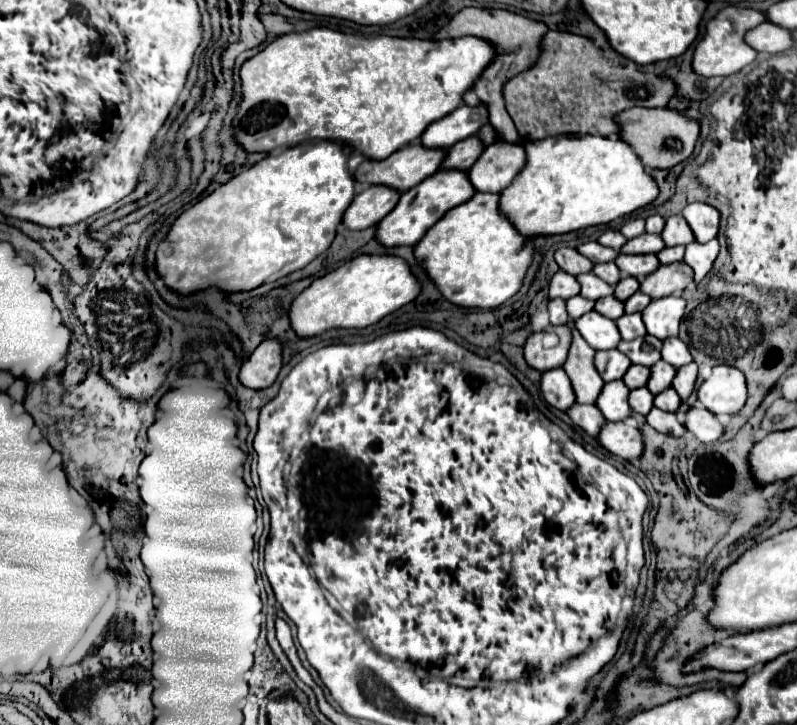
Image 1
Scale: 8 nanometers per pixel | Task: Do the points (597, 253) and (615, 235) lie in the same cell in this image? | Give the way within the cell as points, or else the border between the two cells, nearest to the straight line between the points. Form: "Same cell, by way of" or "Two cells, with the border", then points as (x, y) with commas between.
Two cells, with the border (598, 241), (603, 246), (608, 246), (620, 251)

